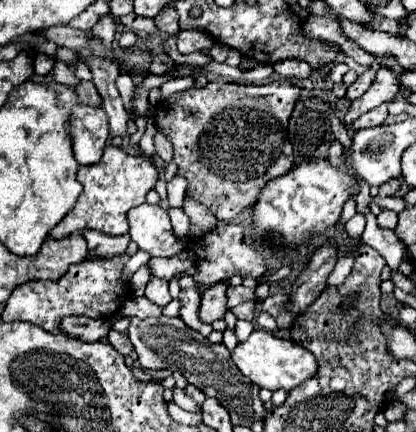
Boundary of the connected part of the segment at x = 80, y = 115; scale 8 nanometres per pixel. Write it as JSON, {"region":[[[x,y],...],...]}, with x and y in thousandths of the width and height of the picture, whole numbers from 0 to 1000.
{"region":[[[183,245],[163,273],[163,315],[188,380],[216,384],[245,366],[260,324],[260,278],[245,250]]]}

